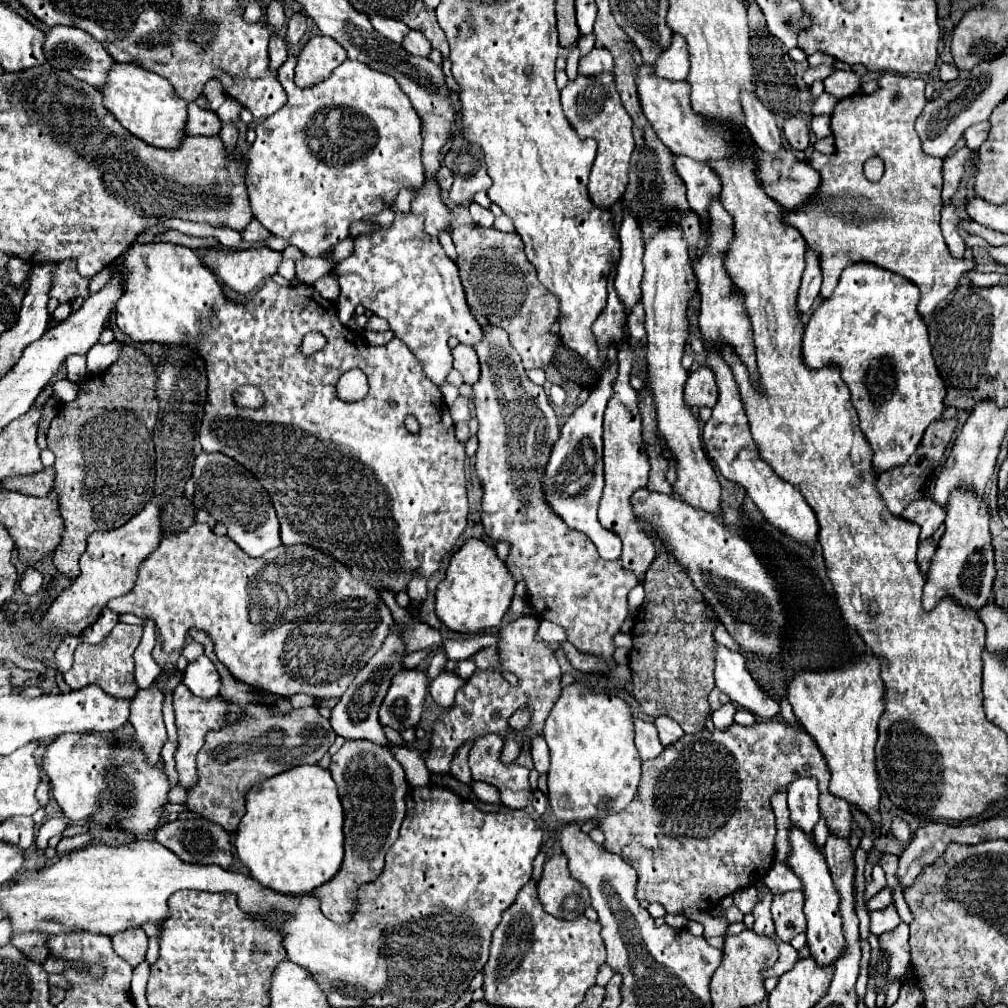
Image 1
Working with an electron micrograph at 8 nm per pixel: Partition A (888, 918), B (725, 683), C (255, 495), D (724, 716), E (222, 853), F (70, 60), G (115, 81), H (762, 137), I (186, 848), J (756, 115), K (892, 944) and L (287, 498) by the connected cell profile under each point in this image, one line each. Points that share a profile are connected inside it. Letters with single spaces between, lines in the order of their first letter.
A
B
C
D
E I
F
G
H J
K
L

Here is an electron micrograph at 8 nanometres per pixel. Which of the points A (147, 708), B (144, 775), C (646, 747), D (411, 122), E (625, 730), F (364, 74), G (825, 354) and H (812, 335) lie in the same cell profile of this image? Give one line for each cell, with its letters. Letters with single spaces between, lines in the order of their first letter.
A
B
C
D F
E
G H

